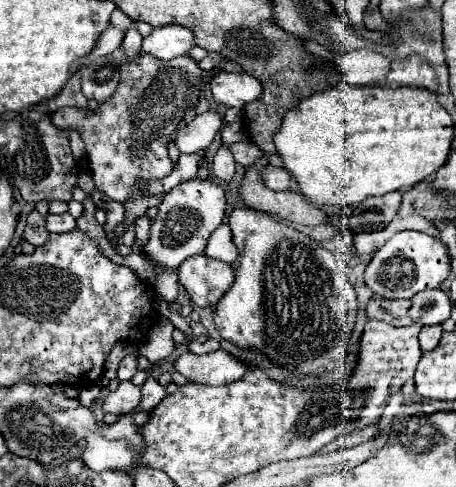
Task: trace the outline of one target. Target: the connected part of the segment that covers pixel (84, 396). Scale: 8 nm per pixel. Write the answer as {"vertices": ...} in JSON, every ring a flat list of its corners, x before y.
{"vertices":[[94,384,93,387,82,389,79,395,80,402,85,407,90,407,94,400,96,400,102,387]]}

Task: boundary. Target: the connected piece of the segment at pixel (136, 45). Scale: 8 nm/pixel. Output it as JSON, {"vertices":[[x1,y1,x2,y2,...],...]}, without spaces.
{"vertices":[[131,26,127,30,125,40,123,40,123,46,121,46,127,58,135,58,141,52,141,40,143,40,143,36,139,34,139,30,135,26]]}

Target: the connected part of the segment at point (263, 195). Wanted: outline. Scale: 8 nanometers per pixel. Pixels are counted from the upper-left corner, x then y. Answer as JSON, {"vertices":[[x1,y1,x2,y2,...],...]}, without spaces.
{"vertices":[[263,158,245,170,245,176,239,186,239,196,245,206,253,210,277,214,283,220,305,224,305,226,319,226,327,220,327,214,321,208,307,204,307,200,301,194,289,190,287,192,269,190,263,184,263,176,261,176,261,170,267,166,269,162]]}

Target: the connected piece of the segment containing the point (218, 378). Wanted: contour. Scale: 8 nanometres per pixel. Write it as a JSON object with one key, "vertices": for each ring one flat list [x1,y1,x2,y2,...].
{"vertices":[[225,350,209,352,209,354,193,354,185,352,177,362,175,368,179,374,189,378,191,382,209,384,209,386,225,386,235,380,241,380,249,370,249,364,241,362,233,354]]}

